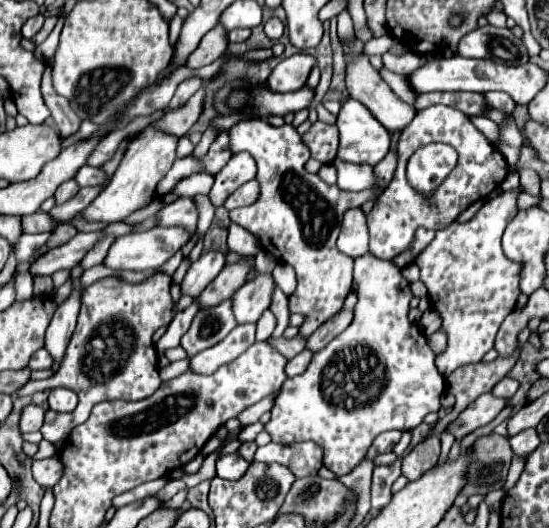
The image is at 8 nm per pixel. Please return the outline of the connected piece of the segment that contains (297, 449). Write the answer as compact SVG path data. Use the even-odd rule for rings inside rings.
M269 442L267 446L257 448L255 462L263 462L263 464L279 462L287 466L297 478L305 478L305 476L315 476L317 470L323 466L321 456L323 456L321 448L313 442L301 442L289 446Z

